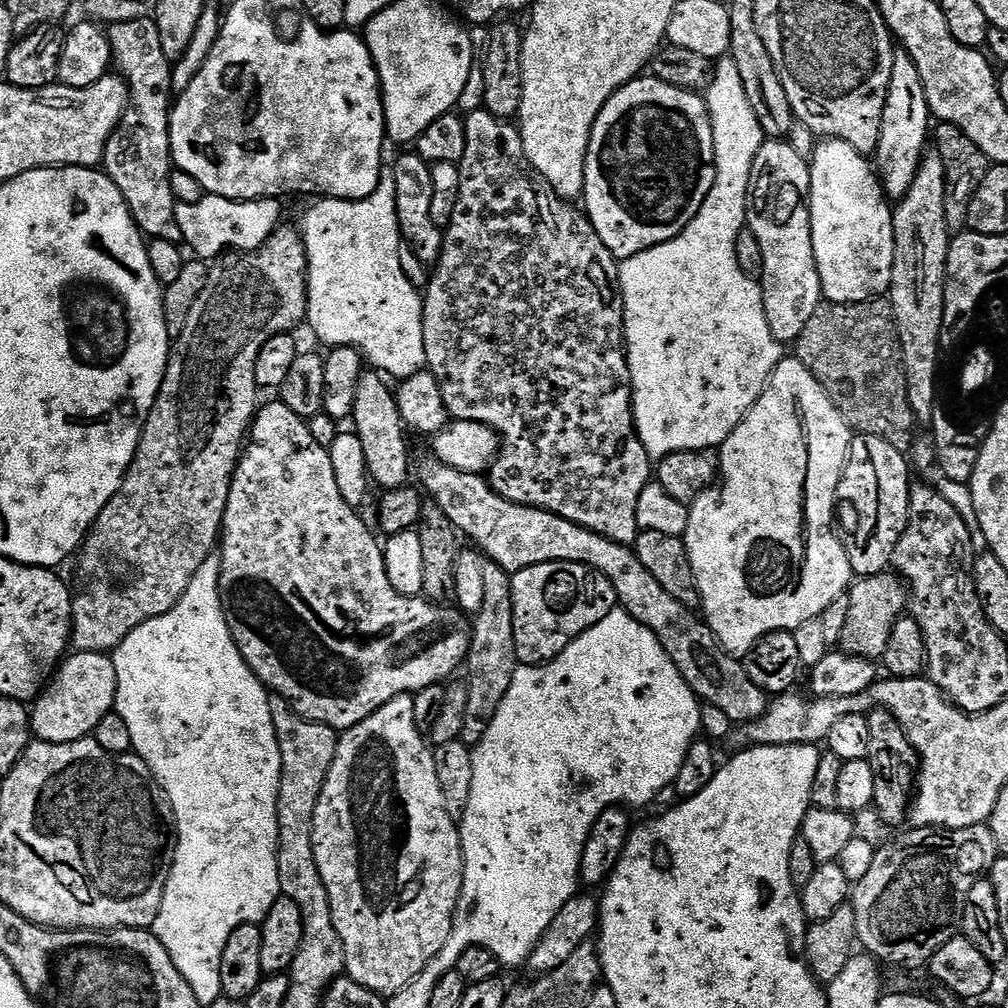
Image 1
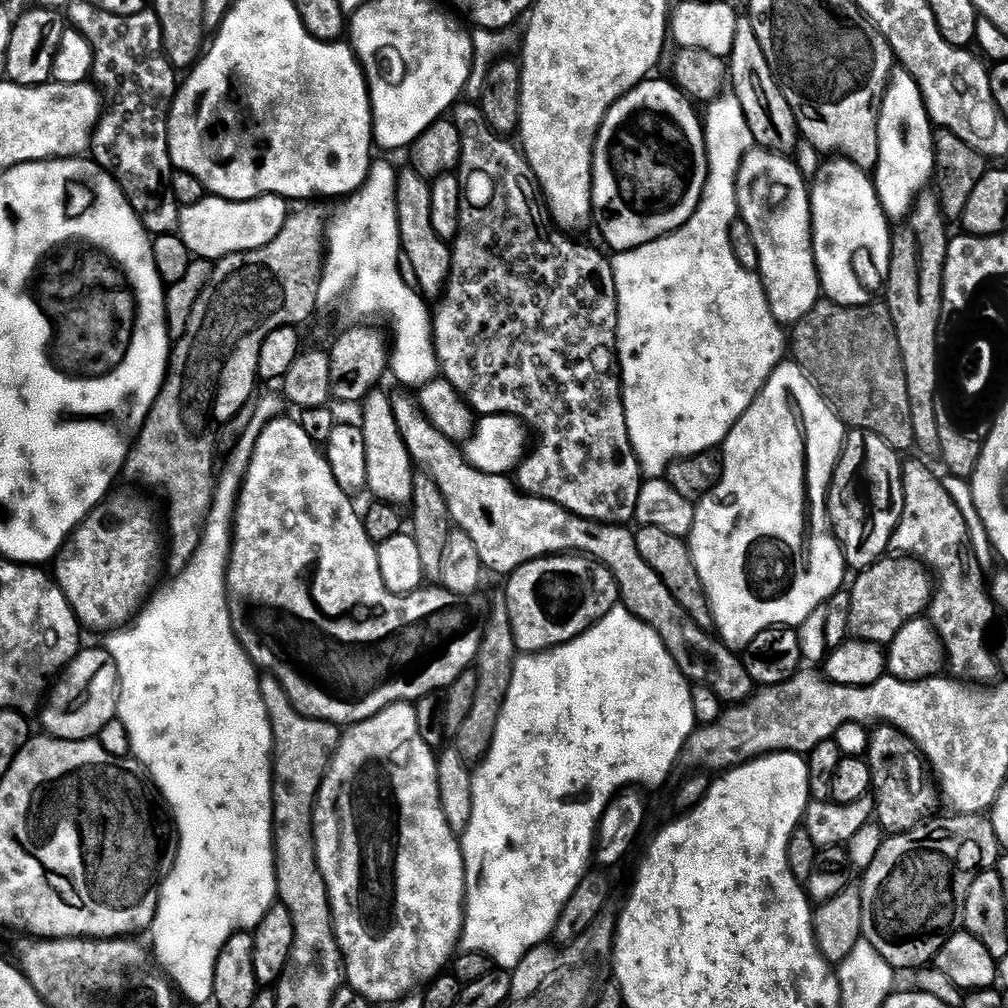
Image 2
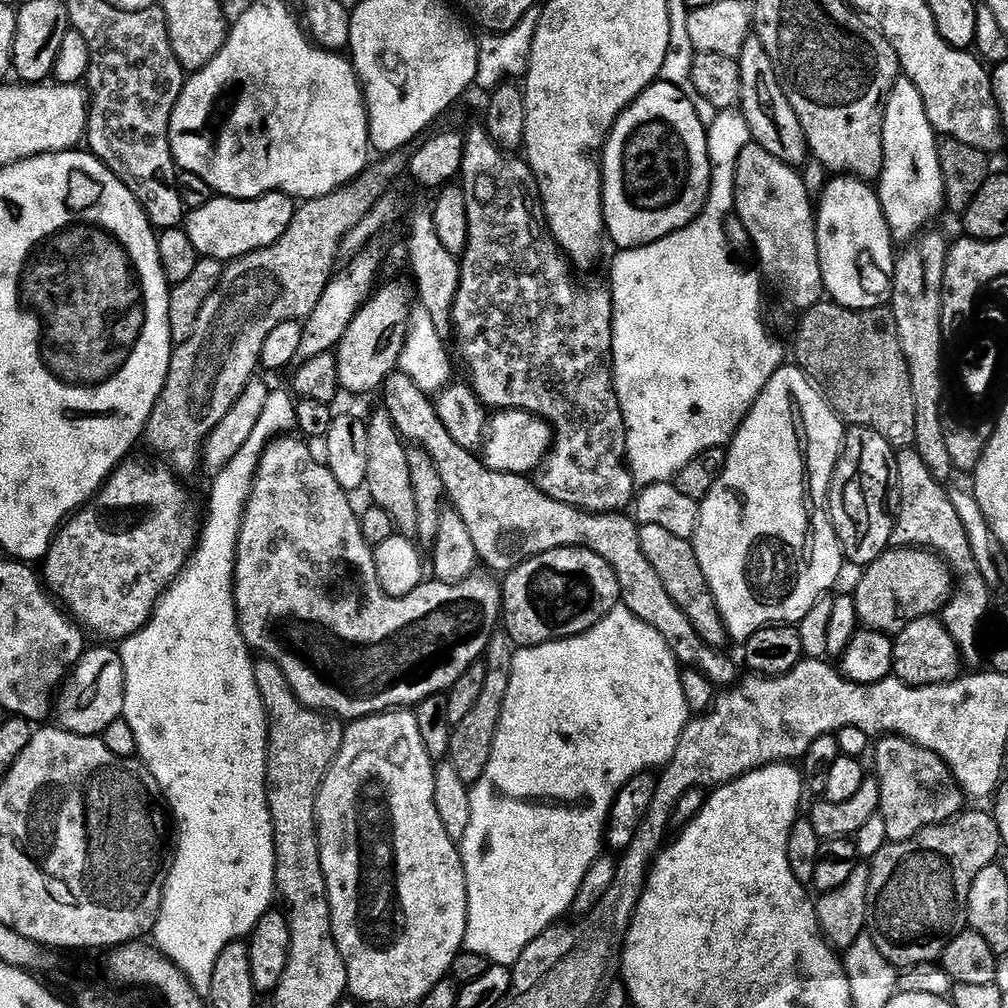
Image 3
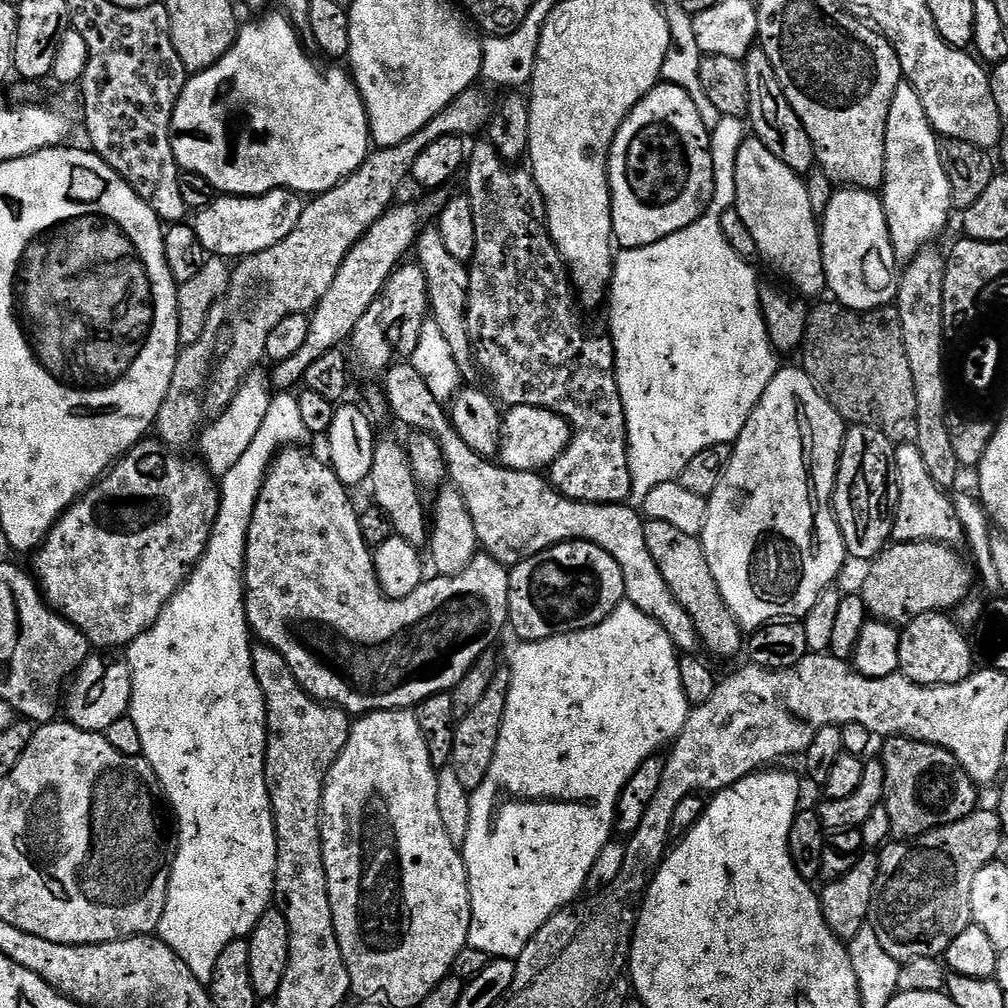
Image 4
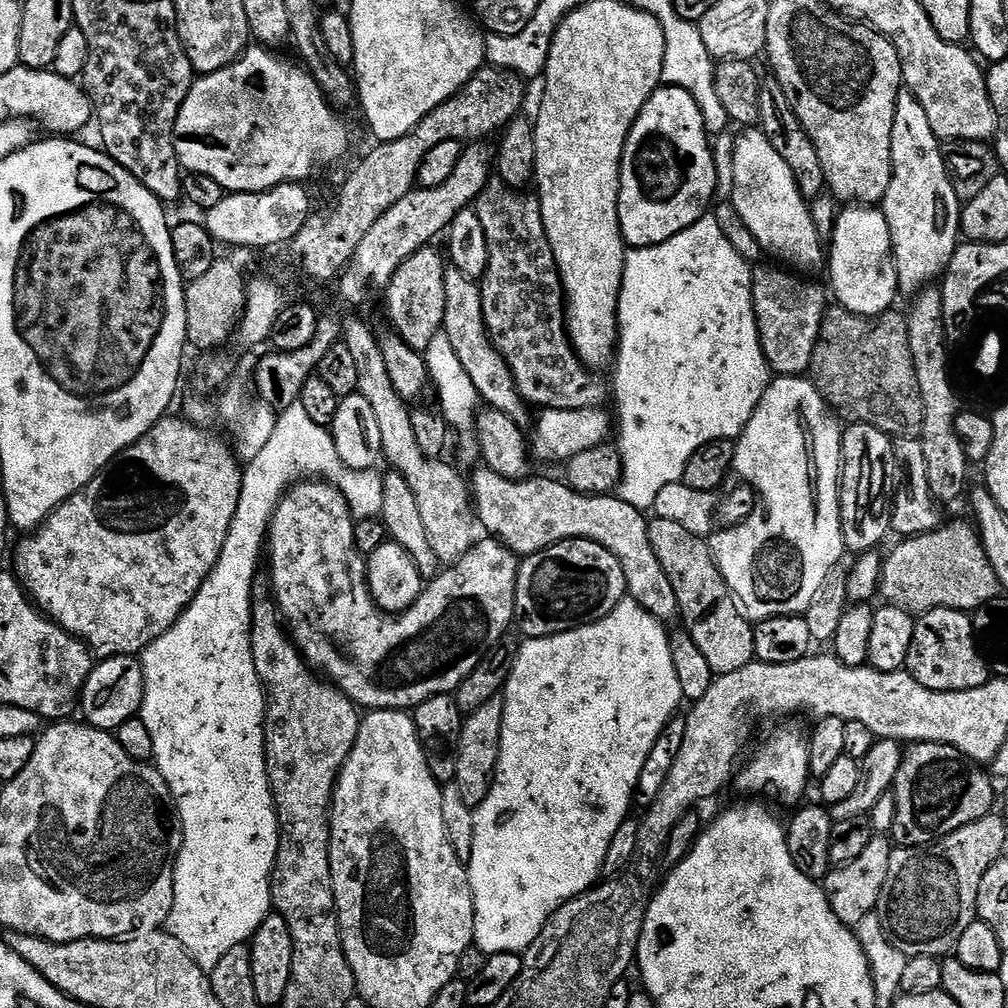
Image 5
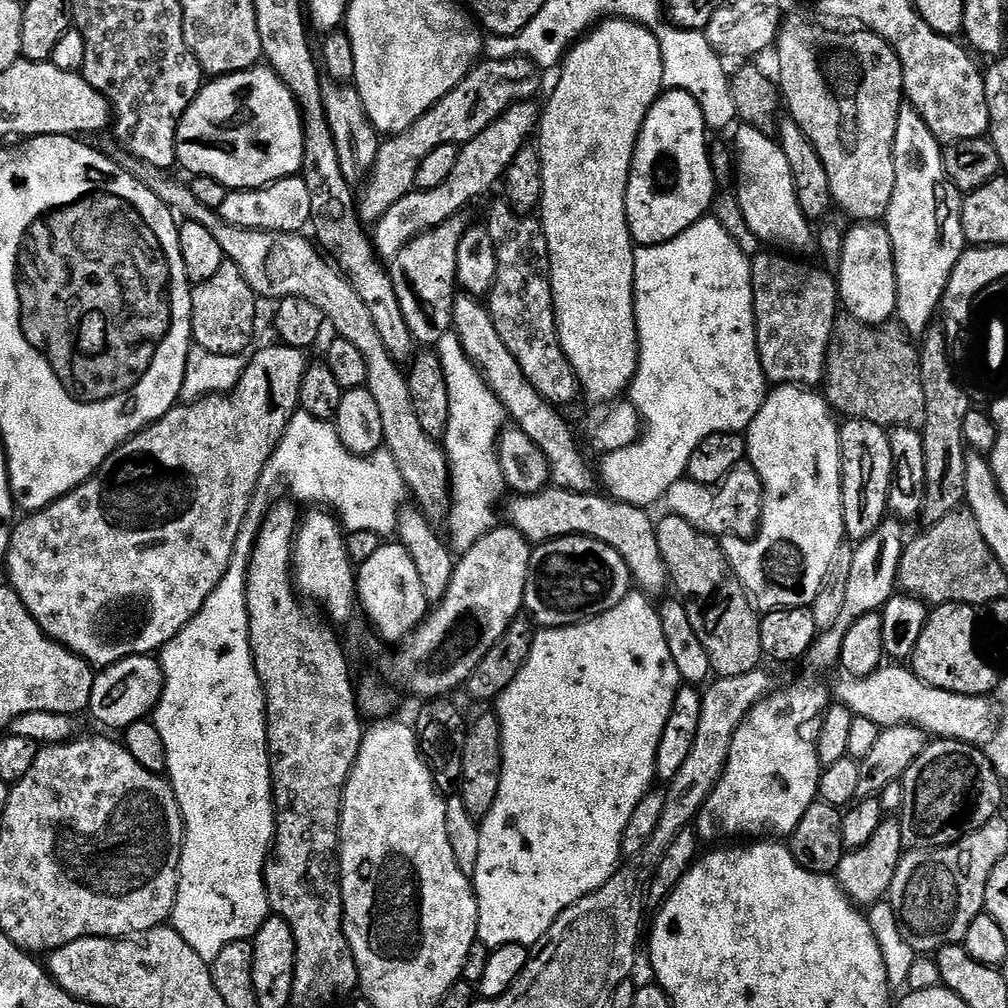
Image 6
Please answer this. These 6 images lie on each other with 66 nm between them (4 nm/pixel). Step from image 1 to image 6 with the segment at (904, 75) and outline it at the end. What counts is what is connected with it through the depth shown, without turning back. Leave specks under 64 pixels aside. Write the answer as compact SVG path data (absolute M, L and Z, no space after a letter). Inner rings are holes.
M910 106L901 107L894 138L894 198L886 217L896 267L896 314L908 335L923 337L937 319L950 274L962 258L966 241L962 230L961 192L952 185L944 169L941 141Z

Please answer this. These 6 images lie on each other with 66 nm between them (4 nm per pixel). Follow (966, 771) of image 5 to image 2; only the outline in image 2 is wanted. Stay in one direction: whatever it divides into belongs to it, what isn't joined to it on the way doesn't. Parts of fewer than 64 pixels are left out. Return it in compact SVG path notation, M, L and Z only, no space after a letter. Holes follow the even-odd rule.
M881 723L871 729L866 761L869 770L872 771L870 792L876 801L875 823L888 836L897 836L918 827L929 815L927 812L931 810L938 794L930 783L925 761L912 739L900 729ZM924 768L926 773L924 773ZM928 780L930 785L928 785Z

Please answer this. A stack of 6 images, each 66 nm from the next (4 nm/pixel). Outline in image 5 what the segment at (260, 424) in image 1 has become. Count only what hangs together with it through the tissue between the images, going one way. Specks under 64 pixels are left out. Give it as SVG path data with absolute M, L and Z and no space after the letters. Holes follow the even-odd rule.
M315 478L297 482L285 492L280 505L272 515L272 521L266 529L266 568L272 575L272 592L274 603L282 617L283 623L290 629L290 639L300 649L301 656L317 673L323 674L340 691L347 694L352 703L364 710L415 710L422 702L435 696L455 693L456 688L482 662L482 658L491 648L505 639L508 627L513 627L516 620L516 583L520 573L521 557L510 551L501 540L480 538L457 564L445 567L435 578L427 581L426 587L418 599L404 612L391 613L382 611L368 589L368 569L366 560L355 545L355 523L352 511L343 494L332 484L325 484Z

